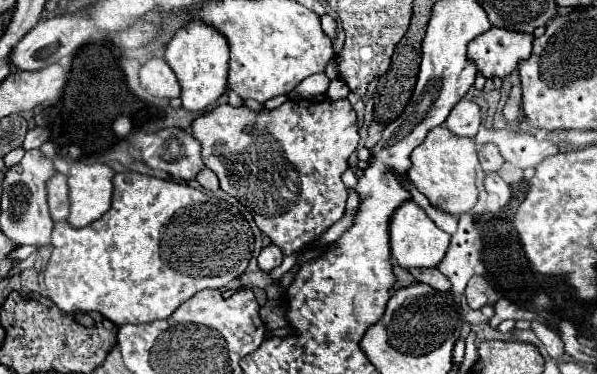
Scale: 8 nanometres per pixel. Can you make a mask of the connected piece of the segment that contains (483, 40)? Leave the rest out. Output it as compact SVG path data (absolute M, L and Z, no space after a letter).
M489 28L469 44L467 56L485 78L505 78L517 68L519 60L531 56L531 42L533 34Z

